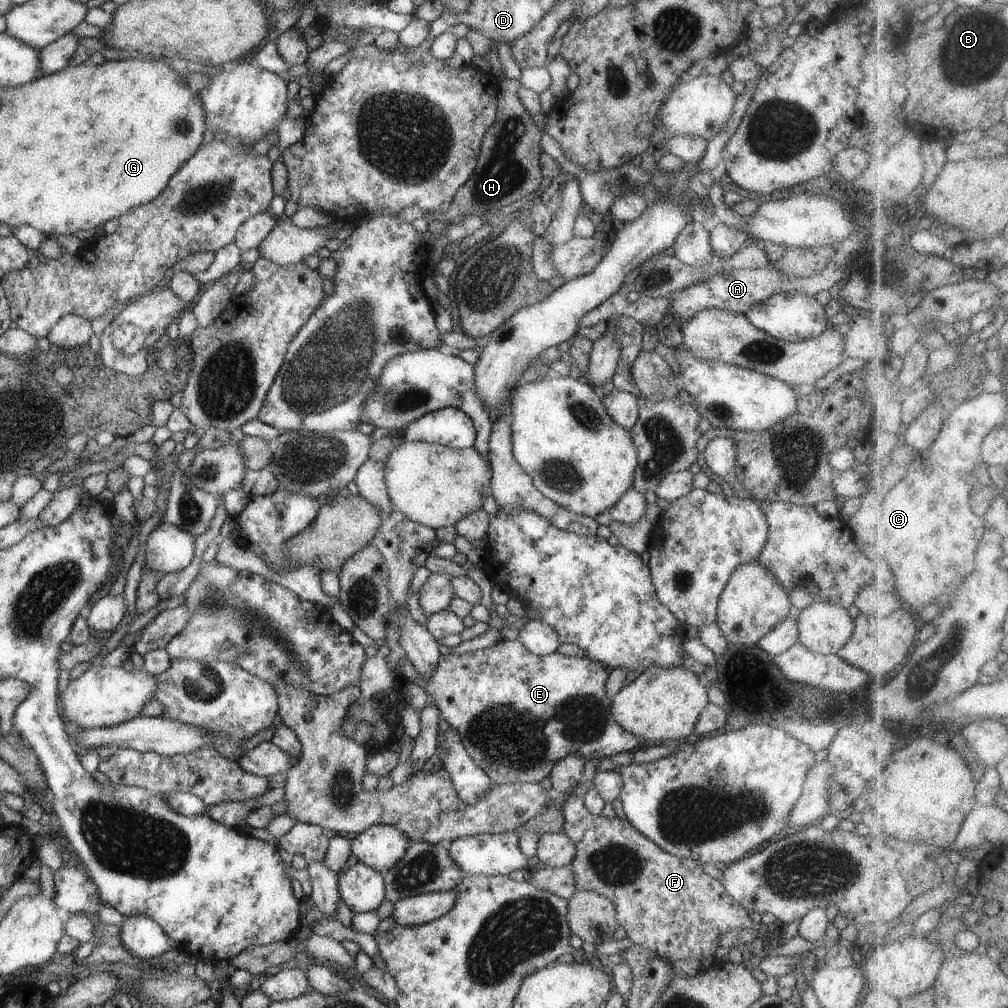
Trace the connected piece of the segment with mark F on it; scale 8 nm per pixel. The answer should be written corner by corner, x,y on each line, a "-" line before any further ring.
571,792
567,795
562,795
558,797
562,806
562,814
564,814
564,827
563,832
566,832
566,835
572,843
576,846
576,857
571,863
572,870
576,872
574,878
577,878
577,889
579,890
588,890
596,892
597,894
603,895
605,898
608,898
614,908
616,908
618,927
621,927
625,930
625,936
627,936
634,945
641,945
642,947
648,948
650,951
657,953
662,959
666,959
671,964
675,961
694,959
714,959
715,954
719,954
721,951
718,948
718,937
724,935
727,932
732,930
743,930
743,929
756,929
759,926
759,923
756,923
750,916
749,912
746,911
740,904
735,903
733,899
726,893
723,884
711,878
704,870
700,863
694,861
693,859
682,859
673,856
672,854
664,852
661,850
654,842
651,842
646,836
643,836
634,826
631,826
630,822
626,820
620,820
620,818
615,817
608,819
606,816
592,815
586,809
586,806
583,804
583,800
575,796
574,792

